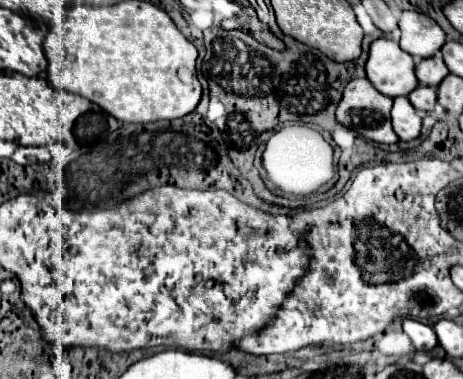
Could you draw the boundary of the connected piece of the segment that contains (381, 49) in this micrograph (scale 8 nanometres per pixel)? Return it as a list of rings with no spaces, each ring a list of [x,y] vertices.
[[[377,39],[371,43],[367,59],[367,79],[377,91],[387,97],[409,95],[409,91],[419,87],[413,71],[413,57],[405,53],[397,41]]]

